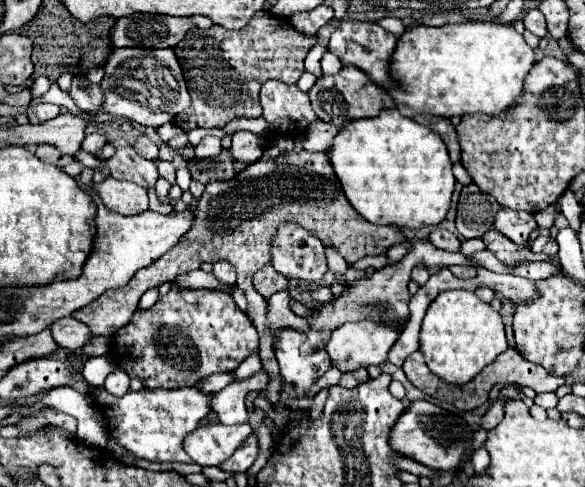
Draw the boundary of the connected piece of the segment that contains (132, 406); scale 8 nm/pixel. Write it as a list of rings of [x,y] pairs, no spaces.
[[[91,387],[91,395],[103,409],[101,413],[107,419],[109,433],[117,439],[117,443],[127,451],[131,451],[135,457],[149,461],[191,463],[189,455],[183,451],[183,439],[211,411],[211,395],[205,395],[197,387],[185,387],[173,391],[141,389],[141,391],[129,391],[121,399],[109,395],[103,387],[99,389]]]

